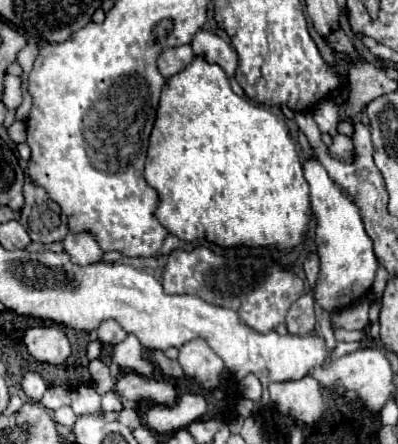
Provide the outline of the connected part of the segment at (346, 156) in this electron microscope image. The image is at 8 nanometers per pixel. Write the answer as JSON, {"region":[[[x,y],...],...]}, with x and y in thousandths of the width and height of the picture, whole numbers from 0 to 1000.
{"region":[[[847,302],[837,306],[837,324],[827,329],[827,342],[837,356],[857,360],[857,365],[887,365],[892,360],[892,329],[887,329],[887,315],[877,306],[862,306],[862,302]]]}

